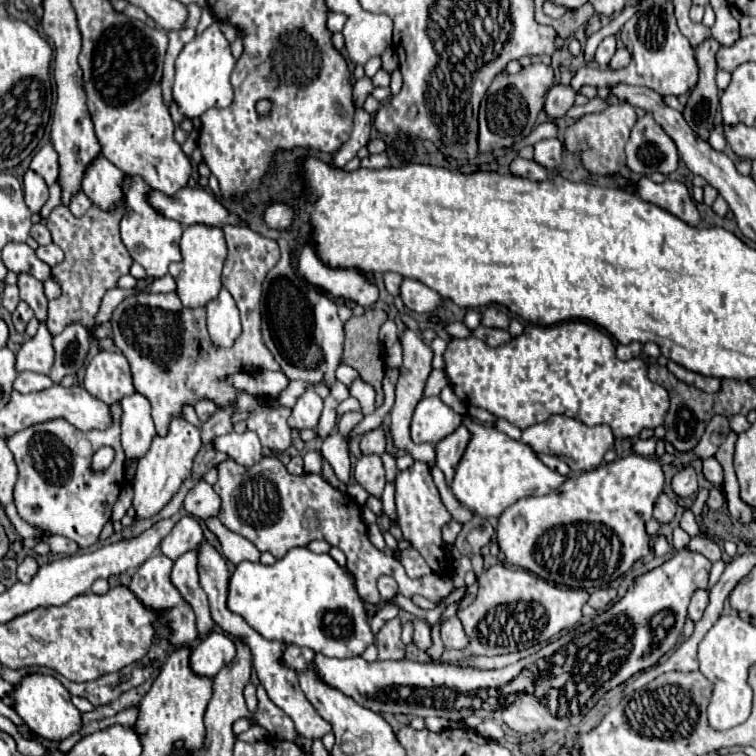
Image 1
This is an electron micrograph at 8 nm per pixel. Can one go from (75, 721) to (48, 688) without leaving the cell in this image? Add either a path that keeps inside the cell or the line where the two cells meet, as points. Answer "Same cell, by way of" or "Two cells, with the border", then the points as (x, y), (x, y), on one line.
Same cell, by way of (66, 719)

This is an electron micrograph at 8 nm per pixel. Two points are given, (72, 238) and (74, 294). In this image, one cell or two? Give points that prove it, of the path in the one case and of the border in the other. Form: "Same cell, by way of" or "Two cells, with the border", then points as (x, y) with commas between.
Same cell, by way of (78, 266)

